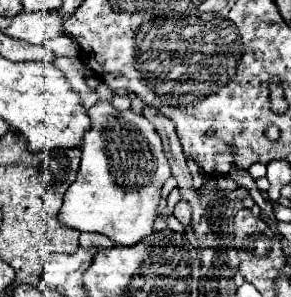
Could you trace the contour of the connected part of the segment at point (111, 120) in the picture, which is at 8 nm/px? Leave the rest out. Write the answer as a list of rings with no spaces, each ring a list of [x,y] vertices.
[[[106,100],[92,106],[88,114],[92,118],[92,128],[86,132],[82,142],[82,162],[78,178],[64,194],[64,204],[58,220],[78,232],[104,234],[114,242],[114,246],[134,246],[154,232],[154,222],[158,214],[156,208],[162,200],[160,190],[170,178],[170,166],[162,152],[162,140],[144,116],[138,116],[132,110],[116,112],[114,106]]]

